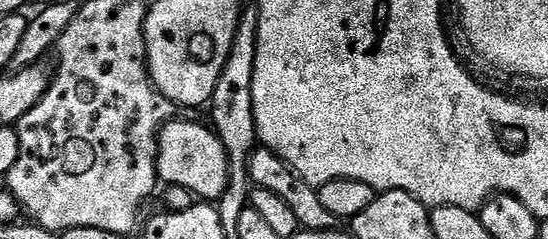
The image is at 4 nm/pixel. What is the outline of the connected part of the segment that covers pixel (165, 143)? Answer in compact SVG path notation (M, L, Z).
M167 122L157 138L157 177L169 186L190 190L201 200L220 200L229 183L229 154L208 125Z

